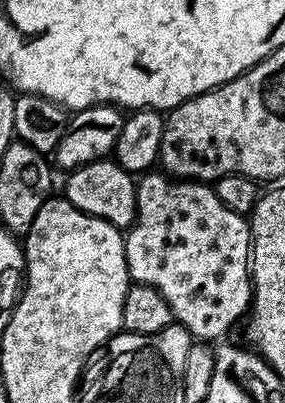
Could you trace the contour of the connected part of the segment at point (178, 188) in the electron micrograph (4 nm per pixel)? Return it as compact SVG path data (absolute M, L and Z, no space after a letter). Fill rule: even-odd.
M153 169L139 176L136 185L136 220L124 235L128 277L132 283L150 285L166 297L172 318L189 333L204 319L212 335L220 335L240 314L249 310L252 301L250 252L252 233L247 218L218 201L207 182L178 179L163 170Z

